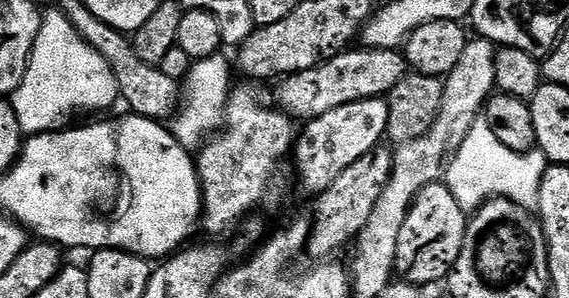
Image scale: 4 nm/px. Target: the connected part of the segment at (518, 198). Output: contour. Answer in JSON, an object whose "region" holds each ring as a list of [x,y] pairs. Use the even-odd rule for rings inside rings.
{"region":[[[479,119],[472,131],[468,131],[468,139],[460,143],[460,151],[450,158],[444,184],[467,211],[479,209],[484,202],[493,201],[496,197],[506,197],[520,207],[533,210],[538,204],[540,183],[547,164],[542,150],[537,147],[527,153],[517,153],[504,147],[504,143],[492,135],[492,127],[488,127],[486,120]]]}

